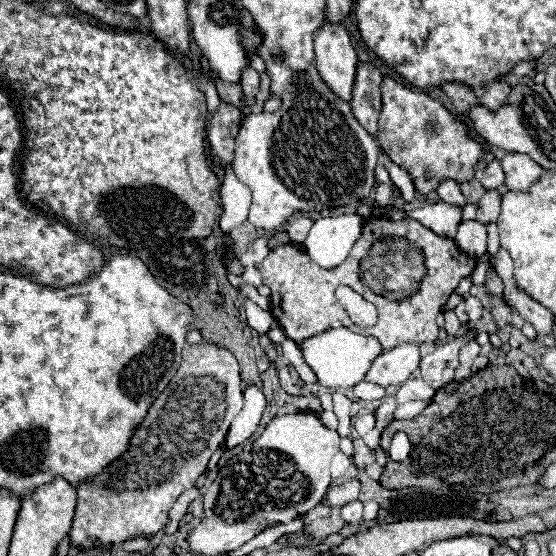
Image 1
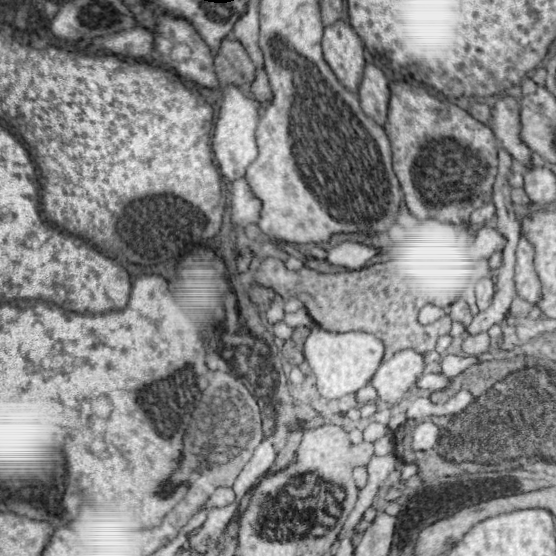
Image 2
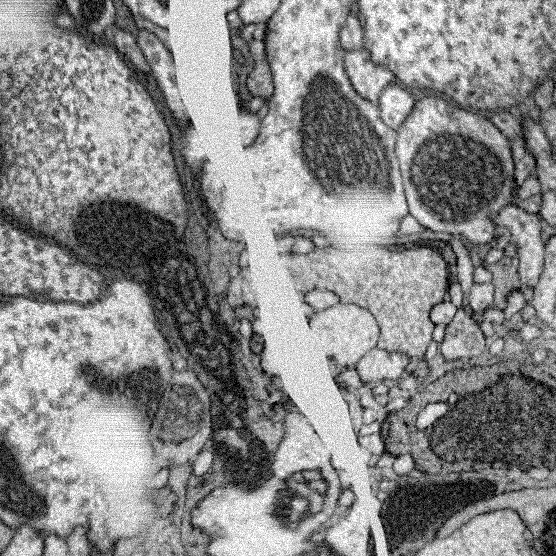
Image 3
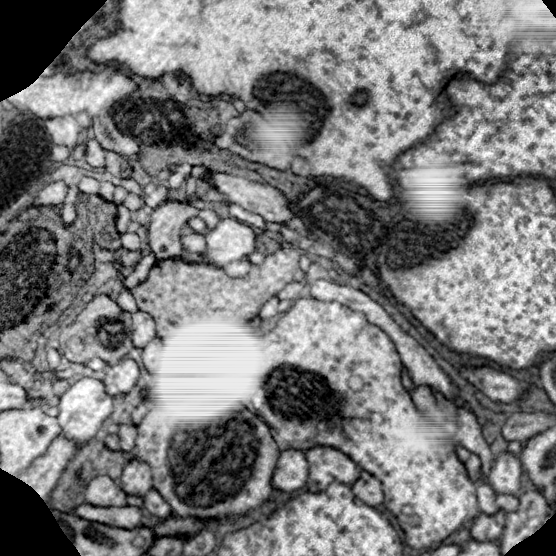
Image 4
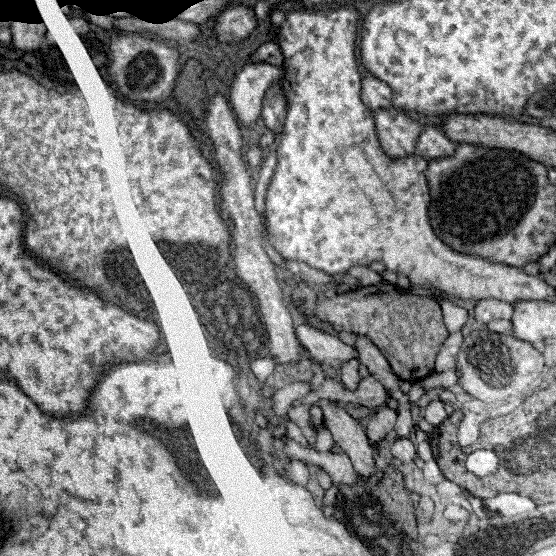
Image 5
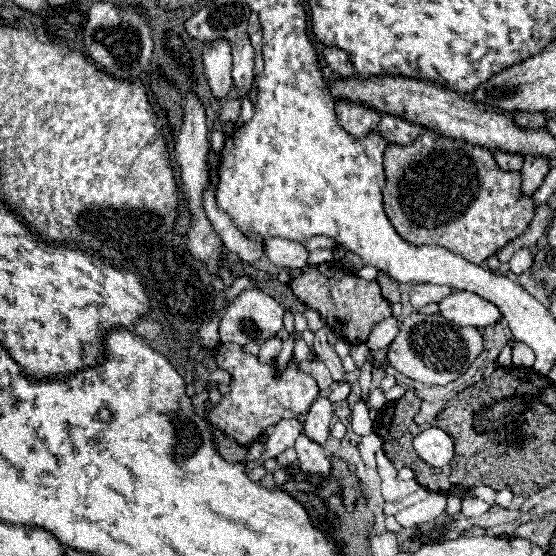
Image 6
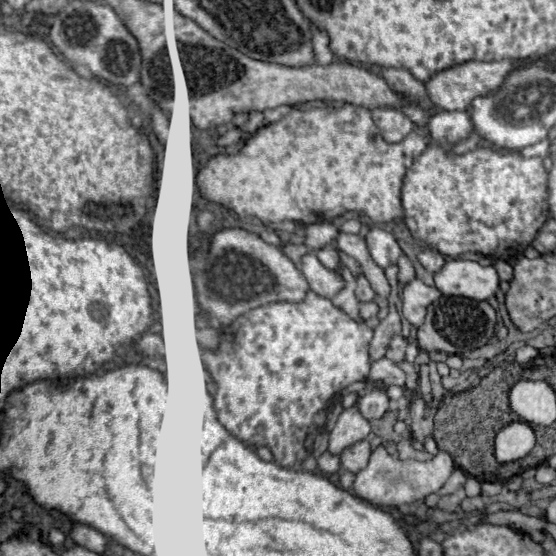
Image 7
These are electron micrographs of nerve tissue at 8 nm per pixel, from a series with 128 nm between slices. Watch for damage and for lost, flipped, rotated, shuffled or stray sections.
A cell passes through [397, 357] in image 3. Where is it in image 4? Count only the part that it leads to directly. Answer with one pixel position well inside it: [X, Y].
[164, 221]

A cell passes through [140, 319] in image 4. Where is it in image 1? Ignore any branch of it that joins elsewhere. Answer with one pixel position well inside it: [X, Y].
[452, 326]

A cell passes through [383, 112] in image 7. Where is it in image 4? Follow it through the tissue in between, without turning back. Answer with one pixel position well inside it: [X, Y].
[326, 464]

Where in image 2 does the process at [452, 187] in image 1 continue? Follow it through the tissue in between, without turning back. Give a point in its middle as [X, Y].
[488, 211]

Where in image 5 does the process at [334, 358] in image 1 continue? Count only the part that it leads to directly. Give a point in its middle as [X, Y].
[314, 344]

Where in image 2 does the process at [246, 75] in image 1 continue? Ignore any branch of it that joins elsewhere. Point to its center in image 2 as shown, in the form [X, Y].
[234, 65]

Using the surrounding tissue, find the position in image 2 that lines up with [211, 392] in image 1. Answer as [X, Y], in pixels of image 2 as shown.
[235, 409]

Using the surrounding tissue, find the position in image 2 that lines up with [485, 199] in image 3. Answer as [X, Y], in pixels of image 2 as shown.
[479, 196]

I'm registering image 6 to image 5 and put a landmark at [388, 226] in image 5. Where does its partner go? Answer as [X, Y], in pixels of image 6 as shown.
[345, 204]

